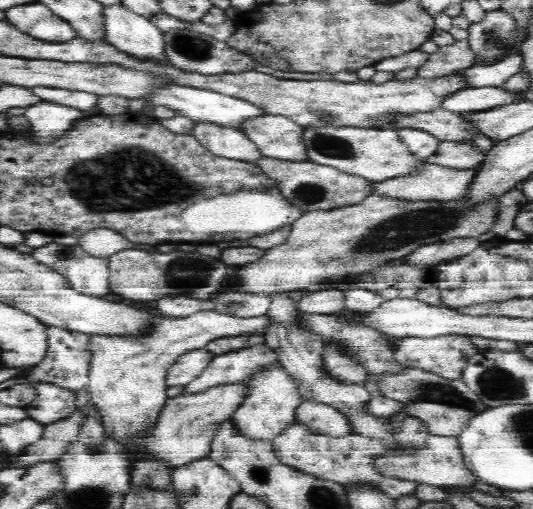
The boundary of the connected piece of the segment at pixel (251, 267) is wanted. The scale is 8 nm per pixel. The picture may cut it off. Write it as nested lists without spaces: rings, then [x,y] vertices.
[[[372,194],[370,198],[367,198],[362,203],[351,206],[344,207],[341,209],[335,209],[332,211],[316,211],[309,212],[308,214],[301,215],[291,224],[291,233],[288,240],[284,241],[284,244],[276,246],[276,248],[268,249],[266,256],[260,258],[258,262],[254,264],[248,264],[244,266],[242,272],[239,272],[240,276],[237,278],[242,278],[242,280],[235,280],[235,282],[244,282],[243,288],[251,290],[252,292],[257,292],[258,294],[272,294],[279,289],[279,292],[289,292],[292,290],[305,289],[310,284],[318,283],[322,281],[322,278],[330,278],[332,274],[358,274],[358,272],[368,273],[377,267],[387,265],[391,262],[397,262],[404,259],[408,254],[414,252],[414,250],[420,249],[424,245],[429,244],[440,244],[447,243],[451,240],[456,239],[478,239],[482,234],[494,230],[496,222],[498,222],[498,216],[500,216],[500,197],[488,197],[482,198],[482,200],[477,200],[471,196],[471,194],[464,194],[463,196],[457,197],[456,199],[450,200],[410,200],[406,197],[388,197],[388,194]]]

